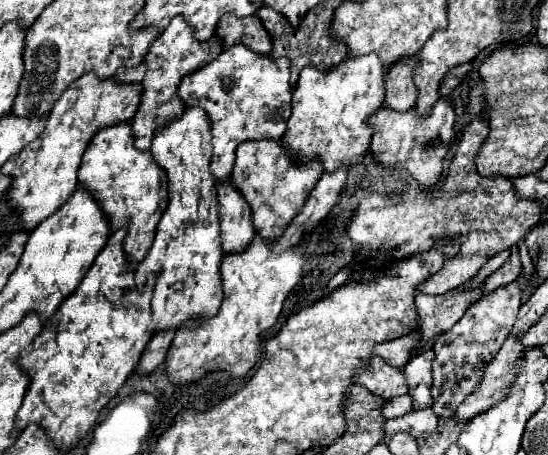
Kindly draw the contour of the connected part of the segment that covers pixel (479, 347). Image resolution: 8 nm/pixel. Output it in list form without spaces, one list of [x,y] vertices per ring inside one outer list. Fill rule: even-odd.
[[[517,282],[507,286],[499,286],[489,294],[481,296],[463,318],[447,332],[439,334],[435,340],[435,360],[433,360],[433,412],[439,418],[447,418],[455,414],[455,408],[465,400],[467,392],[475,392],[475,384],[479,384],[479,376],[483,376],[483,368],[491,364],[499,346],[511,334],[511,328],[517,320],[517,312],[521,308],[523,292]]]

